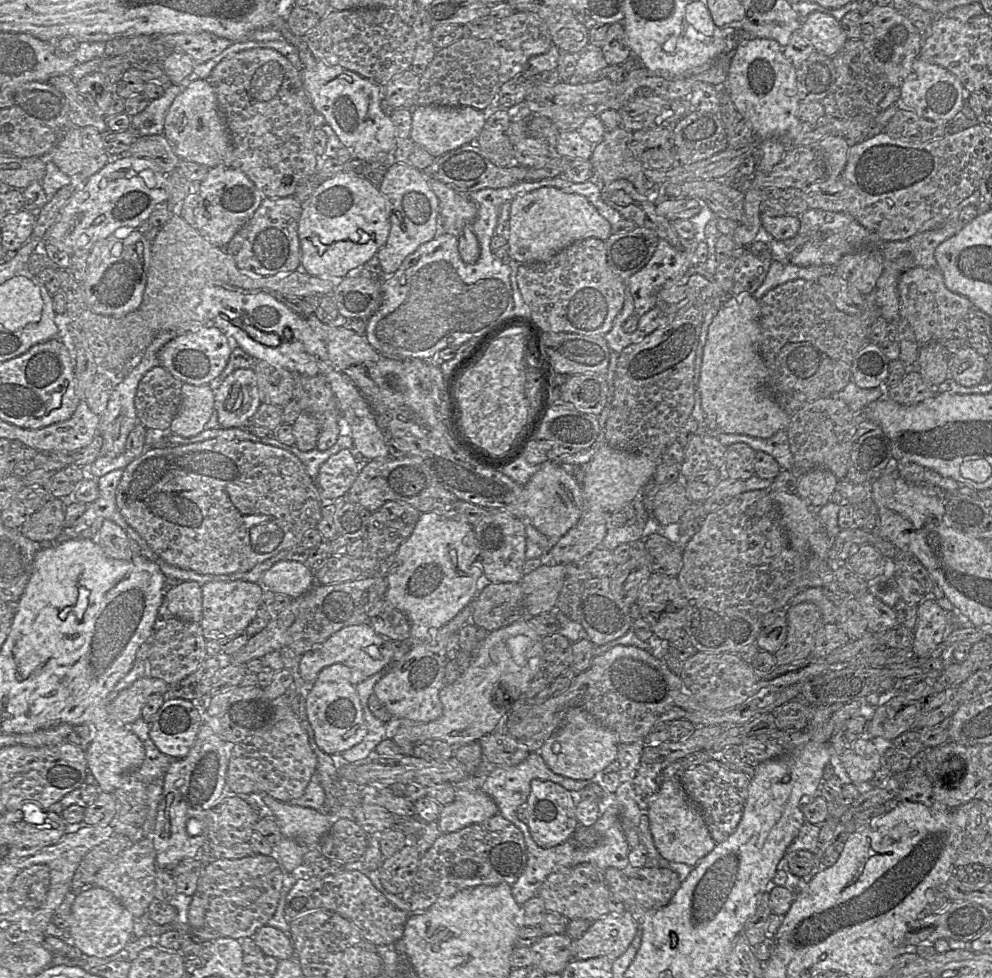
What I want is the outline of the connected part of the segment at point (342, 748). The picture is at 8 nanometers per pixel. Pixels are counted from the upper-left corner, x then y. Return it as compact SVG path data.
M333 664L320 671L316 680L309 685L306 695L306 713L314 732L316 745L328 755L341 754L361 743L367 733L367 726L363 717L356 687L350 683L351 671L342 664Z

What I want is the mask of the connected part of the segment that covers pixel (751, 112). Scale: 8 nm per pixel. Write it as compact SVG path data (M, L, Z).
M753 38L735 49L727 77L727 90L739 114L750 124L763 151L756 173L770 172L788 148L797 147L792 146L792 141L802 129L802 122L797 117L800 104L797 69L784 56L777 41Z

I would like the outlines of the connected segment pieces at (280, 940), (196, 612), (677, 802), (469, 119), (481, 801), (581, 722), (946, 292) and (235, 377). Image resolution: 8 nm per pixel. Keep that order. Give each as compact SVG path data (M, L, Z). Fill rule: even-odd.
M265 925L252 936L262 953L277 960L290 959L295 955L290 935L283 931Z
M198 582L174 583L172 587L166 589L164 601L174 617L200 623L202 618L202 585Z
M664 780L658 796L645 812L654 845L660 856L669 861L684 863L694 867L704 856L710 853L717 844L698 808L688 799L681 780Z
M417 106L412 109L410 139L434 157L440 157L465 144L476 142L486 120L487 112L469 106Z
M456 790L453 802L441 807L437 823L441 833L446 834L481 823L497 814L495 801L485 792Z
M572 707L538 753L554 773L574 780L590 780L617 759L618 745L612 730L601 725L582 707Z
M914 267L907 270L900 277L898 291L900 317L909 322L919 345L944 339L944 336L954 330L960 321L971 318L972 309L975 308L968 298L946 287L943 275L938 268Z
M251 368L232 372L214 391L214 408L221 428L245 428L260 404L257 378Z

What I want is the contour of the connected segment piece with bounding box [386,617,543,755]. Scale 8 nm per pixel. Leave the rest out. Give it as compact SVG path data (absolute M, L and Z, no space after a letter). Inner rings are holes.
M522 618L506 627L489 632L479 642L468 667L460 677L451 684L446 684L439 692L443 707L439 718L428 723L419 723L408 719L392 718L387 722L387 738L402 747L406 755L411 755L413 747L423 742L442 740L453 747L460 747L478 741L483 736L493 733L500 719L507 714L506 704L519 699L529 688L531 681L536 678L538 666L542 657L542 639L528 618Z

